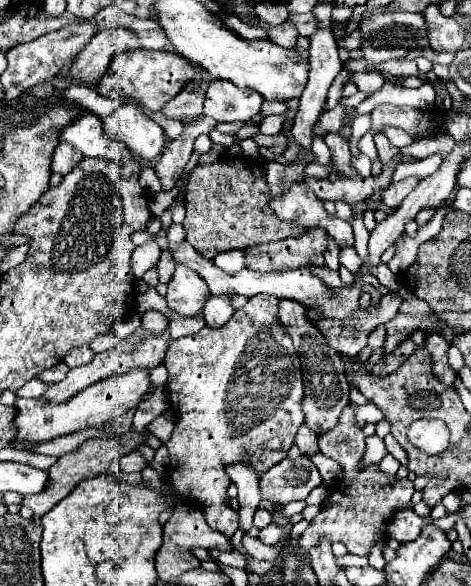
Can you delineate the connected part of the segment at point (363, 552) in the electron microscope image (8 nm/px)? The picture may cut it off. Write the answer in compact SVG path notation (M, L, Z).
M350 402L348 408L340 414L340 420L332 432L326 432L324 436L318 436L318 450L336 460L342 466L342 480L338 480L336 488L330 490L330 494L324 498L320 512L316 518L310 522L308 530L300 536L298 548L308 554L312 546L316 546L322 540L328 542L342 542L350 554L358 556L368 556L370 550L386 538L388 530L388 520L392 514L400 508L406 506L414 494L414 484L408 478L398 478L392 474L384 474L378 464L372 466L362 466L364 450L366 450L366 436L360 428L356 428L354 420L356 404Z

